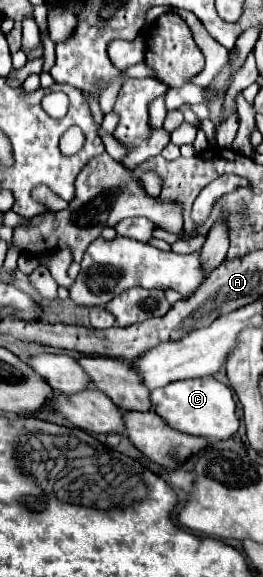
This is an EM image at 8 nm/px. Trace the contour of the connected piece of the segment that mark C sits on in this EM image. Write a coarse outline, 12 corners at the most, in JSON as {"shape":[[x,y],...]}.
{"shape":[[213,377],[153,389],[153,411],[207,439],[239,429],[233,391]]}

